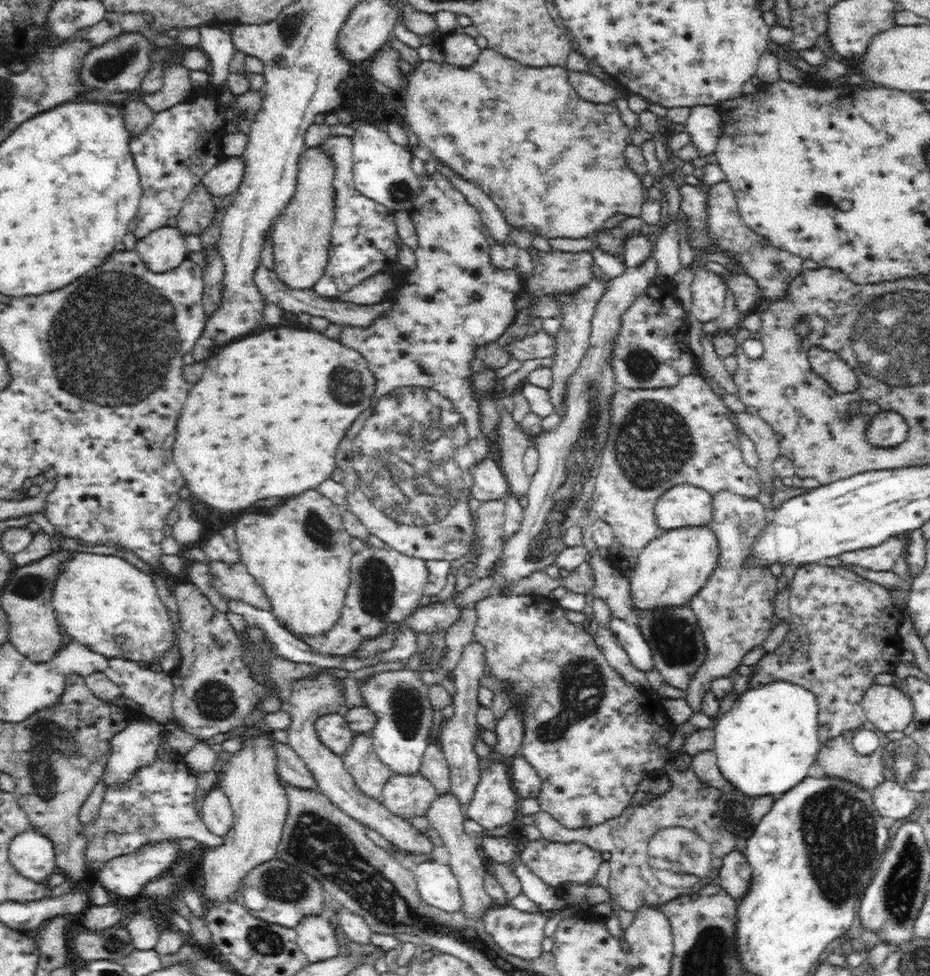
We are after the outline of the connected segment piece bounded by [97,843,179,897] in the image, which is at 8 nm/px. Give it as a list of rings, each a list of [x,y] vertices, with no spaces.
[[[161,843],[142,848],[131,855],[118,856],[100,868],[97,874],[98,883],[120,897],[138,897],[146,884],[171,868],[171,864],[179,858],[178,854],[179,844]]]

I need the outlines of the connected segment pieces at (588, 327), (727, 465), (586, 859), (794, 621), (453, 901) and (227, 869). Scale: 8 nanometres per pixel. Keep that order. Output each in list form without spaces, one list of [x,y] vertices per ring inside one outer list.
[[[594,276],[594,278],[592,277],[588,280],[586,286],[580,286],[580,288],[574,289],[572,294],[560,292],[560,294],[554,294],[552,296],[552,299],[560,307],[560,316],[558,319],[560,319],[562,326],[556,332],[557,352],[554,358],[554,366],[551,368],[552,372],[554,372],[554,384],[547,392],[550,395],[554,412],[557,412],[561,417],[564,416],[564,401],[561,400],[563,386],[568,382],[568,378],[572,376],[576,368],[578,368],[580,360],[586,355],[597,305],[608,288],[608,280],[604,280],[600,276]]]
[[[698,374],[683,376],[672,388],[629,389],[617,387],[609,400],[609,428],[602,462],[597,470],[595,491],[590,507],[598,518],[612,525],[615,541],[609,547],[609,563],[624,572],[632,572],[632,564],[644,547],[664,529],[657,525],[654,514],[656,499],[672,485],[695,484],[711,495],[720,489],[730,489],[740,495],[754,497],[762,484],[757,468],[750,467],[740,450],[739,428],[732,422],[730,408],[712,386]]]
[[[543,839],[537,841],[523,841],[520,858],[524,866],[528,866],[545,884],[553,888],[570,881],[571,883],[586,884],[596,876],[598,867],[605,860],[602,853],[581,843],[554,843]]]
[[[810,564],[798,568],[792,580],[789,630],[774,652],[766,653],[752,666],[754,670],[748,677],[748,688],[779,680],[808,687],[818,699],[819,737],[823,743],[843,730],[860,727],[867,721],[861,700],[870,685],[874,684],[873,677],[878,673],[894,673],[897,656],[902,652],[902,639],[898,633],[902,614],[893,604],[889,589],[840,566]]]
[[[420,858],[413,875],[420,896],[429,906],[445,912],[460,911],[463,901],[459,882],[449,864],[438,864],[429,858]]]
[[[267,732],[261,733],[256,737],[246,739],[243,742],[242,748],[240,748],[238,752],[232,753],[232,757],[223,768],[223,771],[219,774],[218,786],[229,797],[235,818],[232,829],[228,832],[227,836],[223,837],[222,844],[220,844],[220,846],[212,848],[205,848],[205,851],[203,852],[204,862],[202,862],[202,864],[198,864],[200,868],[202,868],[202,882],[204,882],[204,884],[202,884],[202,890],[198,891],[201,897],[203,898],[203,902],[206,908],[215,908],[232,903],[235,900],[236,896],[238,896],[238,890],[240,890],[240,886],[242,886],[242,883],[244,882],[244,879],[247,878],[248,874],[250,874],[250,872],[252,872],[252,870],[254,870],[256,866],[260,866],[260,864],[268,862],[269,860],[272,860],[277,856],[277,849],[278,846],[280,845],[283,836],[284,823],[285,820],[287,819],[286,808],[288,808],[288,797],[286,797],[286,793],[284,793],[282,785],[280,785],[279,776],[278,774],[276,774],[276,766],[274,765],[273,750],[271,749],[271,746],[269,746],[269,740],[267,740],[269,736],[270,732]]]

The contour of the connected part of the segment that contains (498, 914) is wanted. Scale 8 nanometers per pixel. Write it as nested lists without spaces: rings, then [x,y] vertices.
[[[511,905],[494,907],[483,917],[485,931],[507,953],[522,959],[536,958],[542,952],[544,927],[552,912],[528,913]]]

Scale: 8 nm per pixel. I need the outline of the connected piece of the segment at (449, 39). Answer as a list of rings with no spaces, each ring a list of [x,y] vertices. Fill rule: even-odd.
[[[464,32],[445,34],[439,44],[444,53],[444,60],[457,67],[468,67],[474,64],[481,53],[476,39]]]

